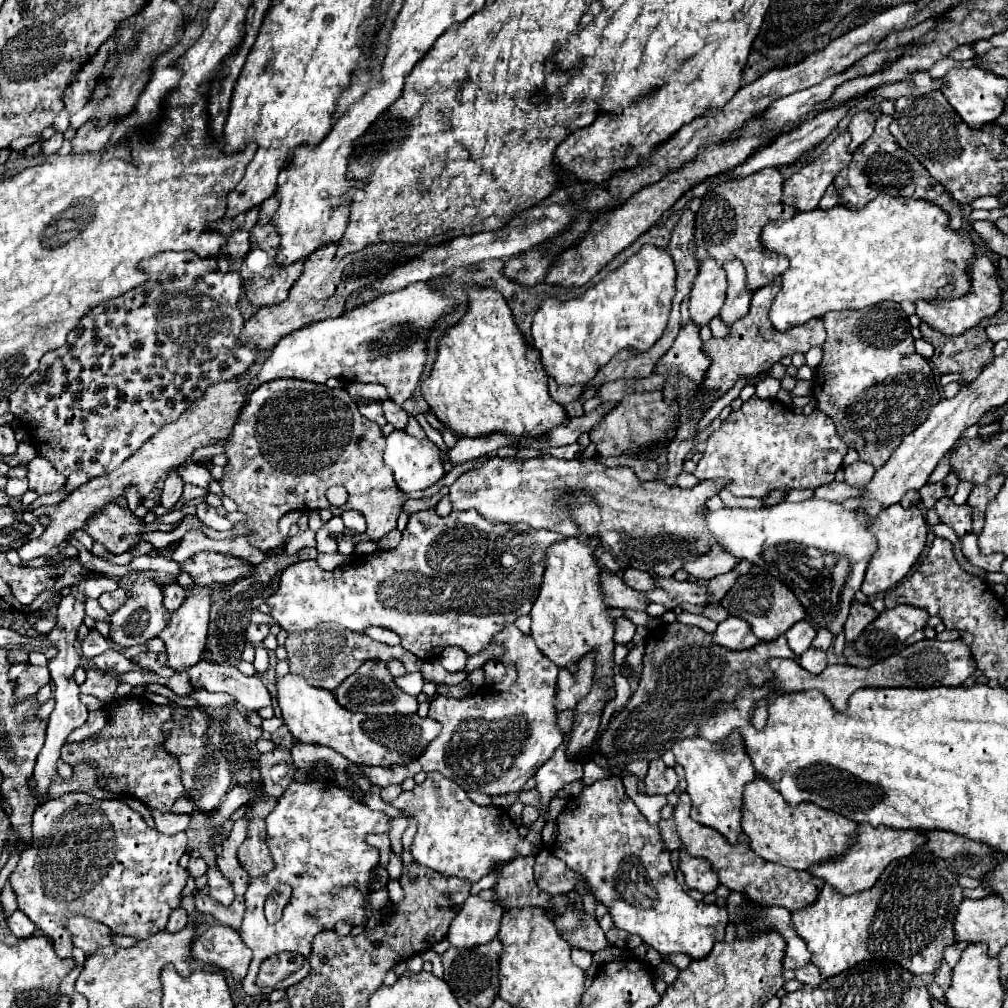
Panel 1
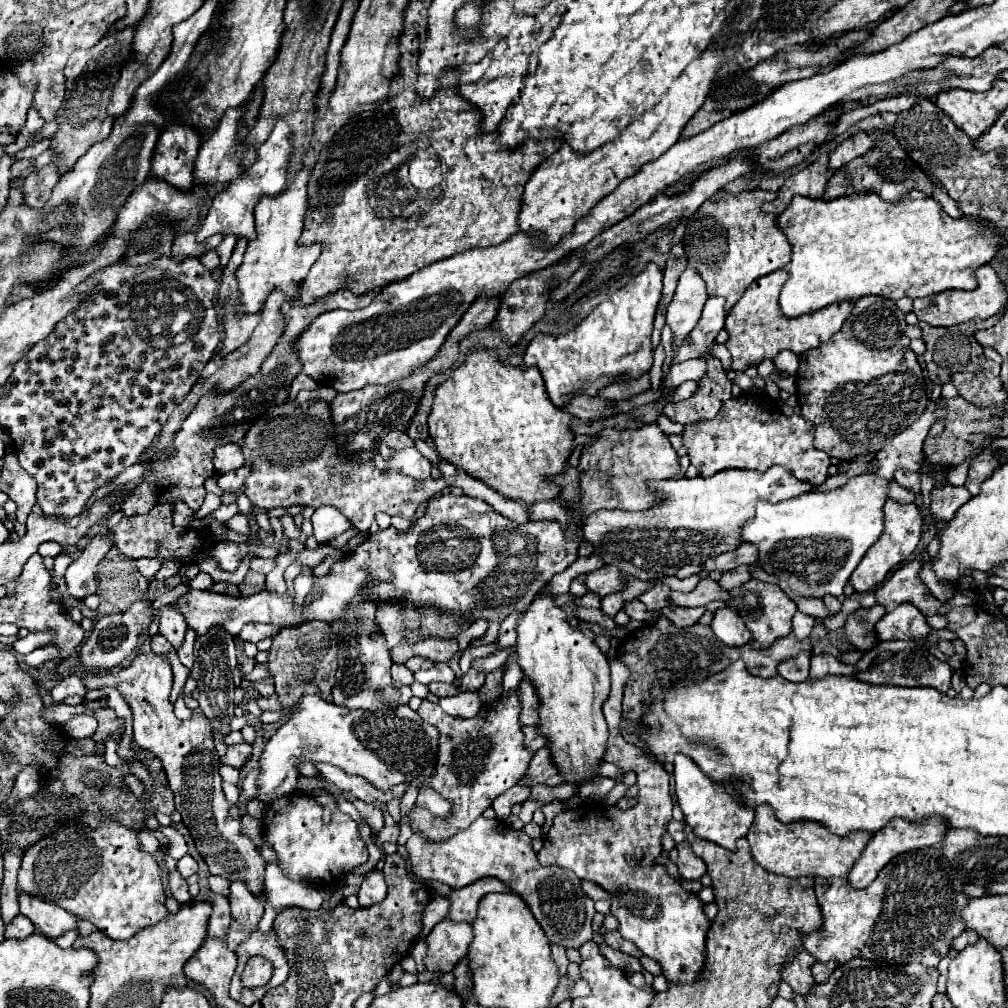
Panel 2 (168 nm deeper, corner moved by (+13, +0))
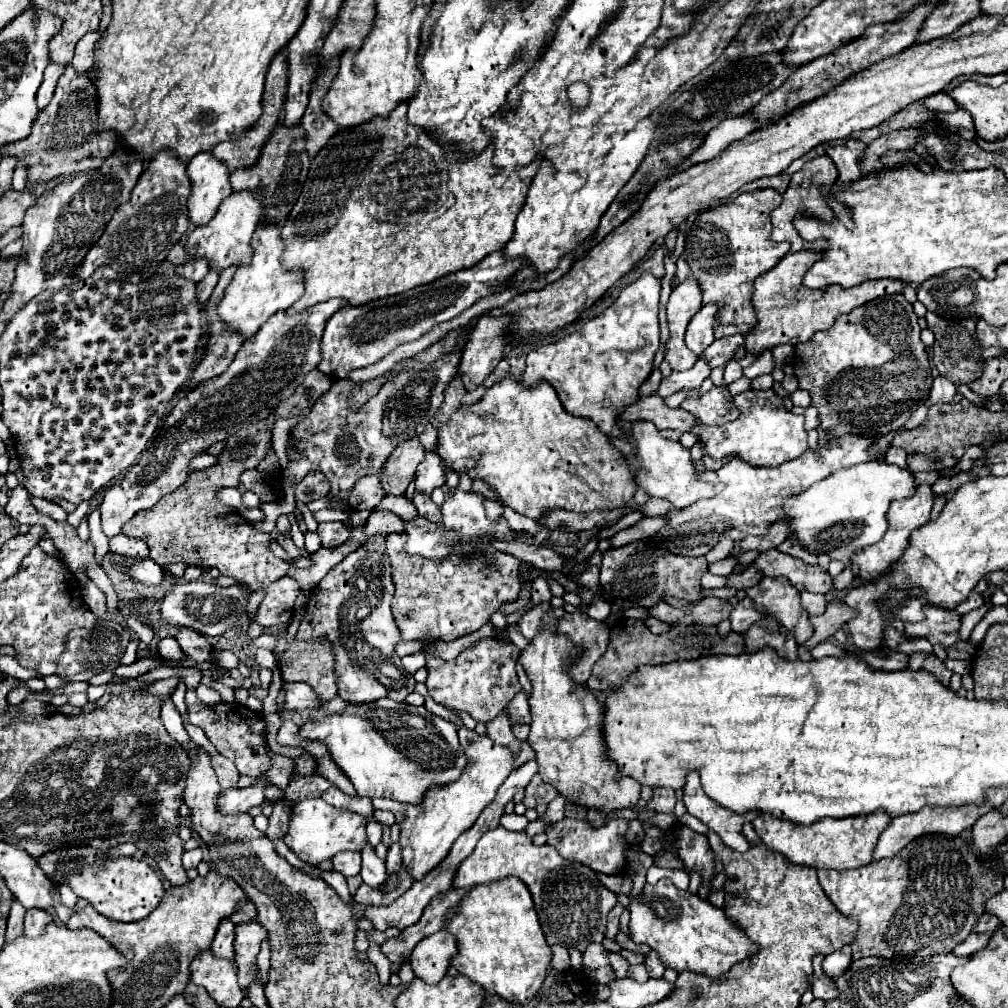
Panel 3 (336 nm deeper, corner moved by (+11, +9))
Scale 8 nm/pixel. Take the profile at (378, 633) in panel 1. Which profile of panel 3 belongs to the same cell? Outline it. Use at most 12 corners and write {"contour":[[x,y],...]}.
{"contour":[[386,536],[402,640],[450,642],[520,594],[520,560],[498,570],[424,560]]}

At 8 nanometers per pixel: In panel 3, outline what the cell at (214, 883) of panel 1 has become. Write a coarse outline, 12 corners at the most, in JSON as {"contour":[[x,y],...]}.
{"contour":[[226,918],[218,926],[212,952],[234,956],[234,924]]}

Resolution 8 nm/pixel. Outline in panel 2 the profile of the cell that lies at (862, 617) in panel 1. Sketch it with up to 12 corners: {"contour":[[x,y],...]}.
{"contour":[[880,603],[853,612],[844,627],[860,651],[878,643],[876,623],[886,609]]}

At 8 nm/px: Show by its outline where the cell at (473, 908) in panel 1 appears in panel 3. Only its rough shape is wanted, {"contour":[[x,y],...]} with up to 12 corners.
{"contour":[[440,930],[410,954],[412,970],[428,984],[446,976],[458,954],[454,934]]}

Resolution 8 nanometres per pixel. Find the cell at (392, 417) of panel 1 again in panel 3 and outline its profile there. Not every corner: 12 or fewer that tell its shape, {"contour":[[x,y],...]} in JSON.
{"contour":[[416,436],[398,444],[382,476],[388,494],[404,494],[422,462]]}

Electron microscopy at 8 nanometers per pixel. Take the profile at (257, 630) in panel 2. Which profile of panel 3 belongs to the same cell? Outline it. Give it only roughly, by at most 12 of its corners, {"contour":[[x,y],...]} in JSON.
{"contour":[[288,576],[272,582],[256,610],[264,628],[292,616],[298,582]]}

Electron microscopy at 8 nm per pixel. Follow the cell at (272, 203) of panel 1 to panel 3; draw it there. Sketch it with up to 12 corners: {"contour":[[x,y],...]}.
{"contour":[[208,272],[198,282],[198,302],[206,302],[220,272]]}

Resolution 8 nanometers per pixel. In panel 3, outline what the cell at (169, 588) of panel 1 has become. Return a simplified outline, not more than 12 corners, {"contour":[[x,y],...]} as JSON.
{"contour":[[180,626],[176,642],[194,662],[210,658],[210,644],[192,628]]}

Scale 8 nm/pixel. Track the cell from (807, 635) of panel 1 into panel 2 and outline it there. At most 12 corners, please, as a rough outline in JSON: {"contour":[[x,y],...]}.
{"contour":[[800,613],[792,619],[792,629],[798,639],[808,637],[816,619]]}

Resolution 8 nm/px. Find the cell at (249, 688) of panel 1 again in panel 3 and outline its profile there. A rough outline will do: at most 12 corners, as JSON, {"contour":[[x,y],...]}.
{"contour":[[282,684],[284,704],[278,712],[318,704],[308,684]]}

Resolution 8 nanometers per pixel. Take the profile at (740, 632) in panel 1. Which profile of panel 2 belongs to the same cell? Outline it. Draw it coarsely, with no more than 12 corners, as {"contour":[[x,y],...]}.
{"contour":[[716,611],[712,631],[722,643],[740,647],[752,639],[738,611]]}

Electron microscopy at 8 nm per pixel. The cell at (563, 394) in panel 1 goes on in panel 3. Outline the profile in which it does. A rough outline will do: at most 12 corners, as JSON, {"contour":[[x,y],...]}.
{"contour":[[642,396],[618,416],[650,420],[660,430],[690,432],[696,418],[668,408],[660,396]]}

